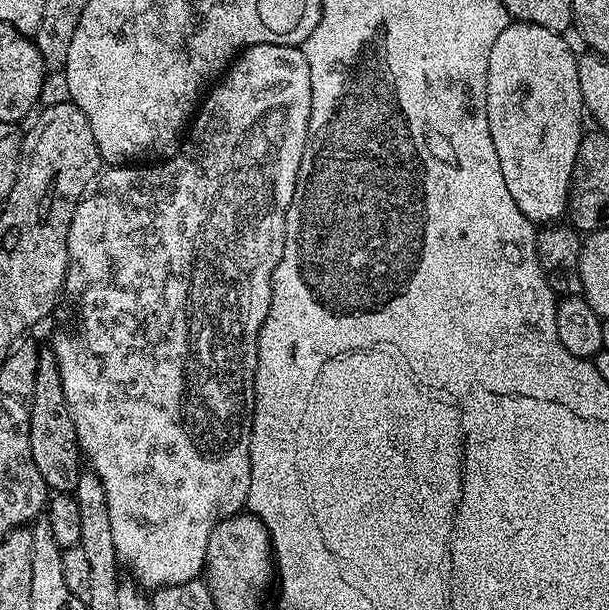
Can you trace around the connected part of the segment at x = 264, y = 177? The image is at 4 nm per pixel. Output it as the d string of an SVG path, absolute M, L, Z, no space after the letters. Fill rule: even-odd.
M277 44L250 46L210 87L190 123L185 141L176 153L158 164L124 164L104 169L75 206L67 237L67 275L63 293L53 311L55 335L49 346L60 368L61 384L64 385L65 400L76 425L80 451L91 457L90 469L105 488L109 524L113 524L113 548L120 563L131 569L130 577L140 587L158 588L196 581L205 570L209 536L213 528L222 518L232 518L246 507L259 326L265 324L265 316L269 312L271 277L283 258L285 216L297 188L301 156L305 152L309 132L310 111L309 64L302 49Z

